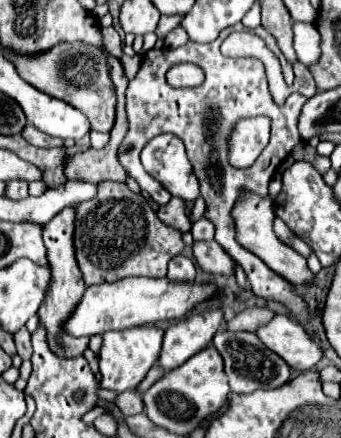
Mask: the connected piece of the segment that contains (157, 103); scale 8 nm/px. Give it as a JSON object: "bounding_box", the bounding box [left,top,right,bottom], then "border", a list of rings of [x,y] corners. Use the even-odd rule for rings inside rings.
{"bounding_box":[119,23,311,327],"border":[[[237,23],[233,27],[223,29],[219,33],[219,37],[211,43],[187,41],[183,47],[177,47],[177,49],[163,47],[163,49],[151,49],[145,53],[139,73],[135,75],[133,81],[129,81],[129,87],[127,87],[125,109],[127,109],[129,129],[119,147],[119,163],[125,167],[125,171],[131,177],[137,179],[139,187],[143,191],[147,191],[155,203],[165,205],[172,196],[159,181],[155,181],[149,173],[145,173],[139,153],[147,145],[147,141],[151,141],[153,137],[157,137],[161,133],[173,133],[173,135],[181,137],[181,141],[185,143],[185,149],[187,149],[187,157],[189,157],[193,171],[199,179],[201,197],[207,203],[205,217],[215,225],[215,241],[227,251],[229,257],[233,257],[243,267],[243,271],[249,279],[251,291],[257,297],[281,303],[299,325],[307,327],[311,321],[307,301],[295,293],[295,285],[291,285],[287,279],[279,277],[279,273],[269,269],[257,255],[249,253],[235,241],[235,223],[231,219],[231,209],[233,209],[235,201],[239,199],[239,191],[247,189],[247,191],[265,195],[271,177],[275,175],[275,171],[279,169],[283,159],[301,141],[299,131],[297,131],[297,121],[299,121],[299,113],[301,113],[307,97],[301,93],[291,93],[285,99],[285,103],[277,105],[269,91],[265,67],[259,59],[253,59],[253,57],[231,59],[231,57],[221,55],[219,47],[221,47],[223,39],[233,31],[249,31],[249,29],[245,25]],[[181,61],[195,63],[205,71],[203,85],[193,87],[193,89],[173,89],[165,83],[165,73],[169,71],[169,67],[173,67],[175,63],[181,63]],[[259,115],[271,119],[271,143],[265,147],[265,151],[259,155],[259,159],[251,167],[235,169],[227,161],[227,135],[239,119],[259,117]]]}

